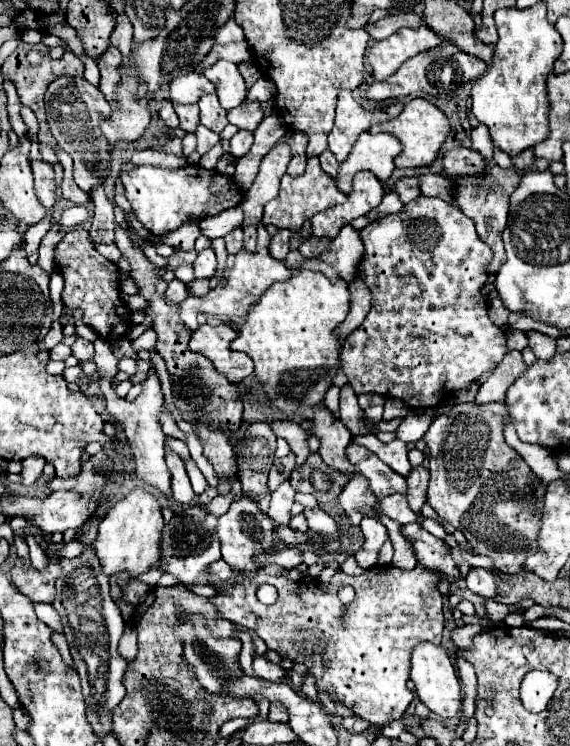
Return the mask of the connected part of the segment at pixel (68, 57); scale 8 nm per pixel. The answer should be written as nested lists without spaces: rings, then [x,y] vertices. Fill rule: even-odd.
[[[20,41],[20,45],[14,49],[14,53],[12,53],[12,55],[6,59],[6,63],[2,65],[2,75],[4,75],[4,79],[8,79],[8,81],[12,81],[12,83],[16,85],[16,91],[18,91],[18,97],[20,97],[22,105],[30,107],[30,109],[36,113],[38,123],[40,123],[38,141],[40,141],[42,145],[48,145],[50,149],[56,151],[58,145],[56,145],[56,141],[54,141],[54,137],[52,137],[52,133],[50,133],[50,127],[48,127],[46,115],[44,115],[44,93],[46,93],[48,85],[50,85],[52,81],[56,81],[58,77],[62,77],[62,75],[68,75],[68,77],[82,77],[82,75],[84,75],[84,63],[82,63],[74,53],[70,53],[70,51],[66,51],[62,59],[52,59],[52,57],[48,55],[48,47],[46,47],[44,43],[26,45],[24,41]],[[32,49],[42,55],[42,63],[40,63],[38,67],[32,67],[32,65],[26,61],[26,53],[32,51]]]

